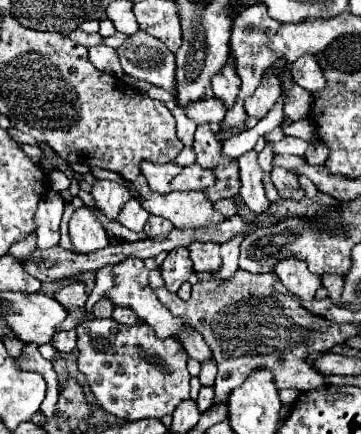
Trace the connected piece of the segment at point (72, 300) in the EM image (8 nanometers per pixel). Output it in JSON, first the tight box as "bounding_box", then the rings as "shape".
{"bounding_box":[54,283,88,331],"shape":[[[72,283],[72,285],[66,285],[54,293],[54,299],[58,303],[62,303],[68,311],[62,325],[58,325],[58,331],[74,329],[78,325],[78,321],[84,317],[84,303],[88,299],[84,287],[86,287],[84,283]]]}

